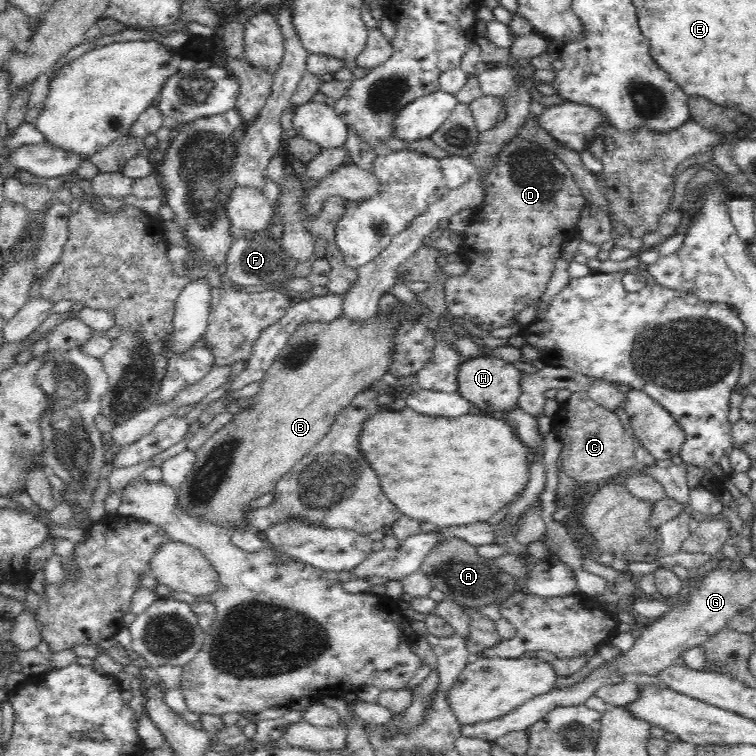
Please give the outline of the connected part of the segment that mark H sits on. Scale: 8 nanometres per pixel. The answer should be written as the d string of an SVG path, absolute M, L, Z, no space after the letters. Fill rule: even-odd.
M481 355L469 358L460 365L458 392L471 403L474 409L483 414L512 411L518 408L518 400L522 394L520 380L522 380L522 373L513 363L491 355Z

